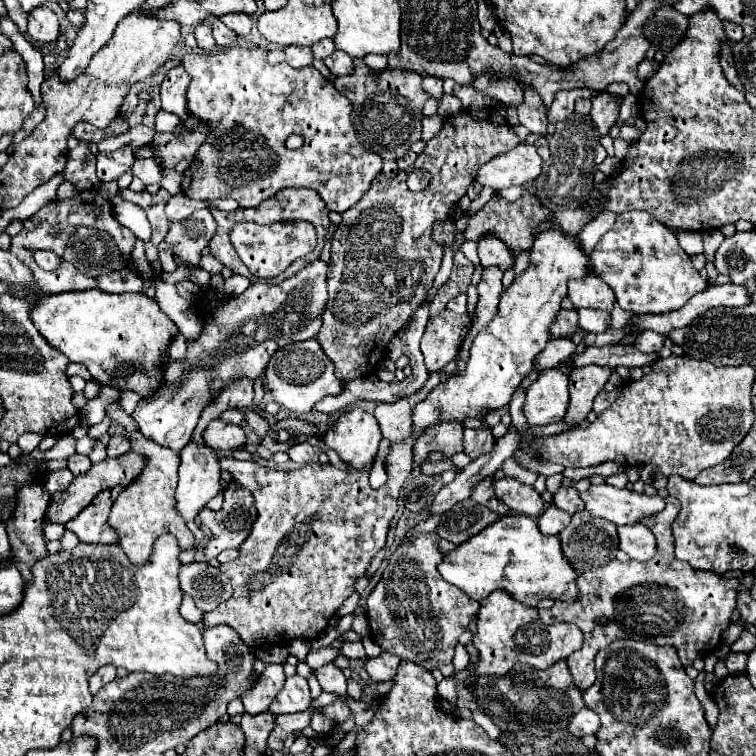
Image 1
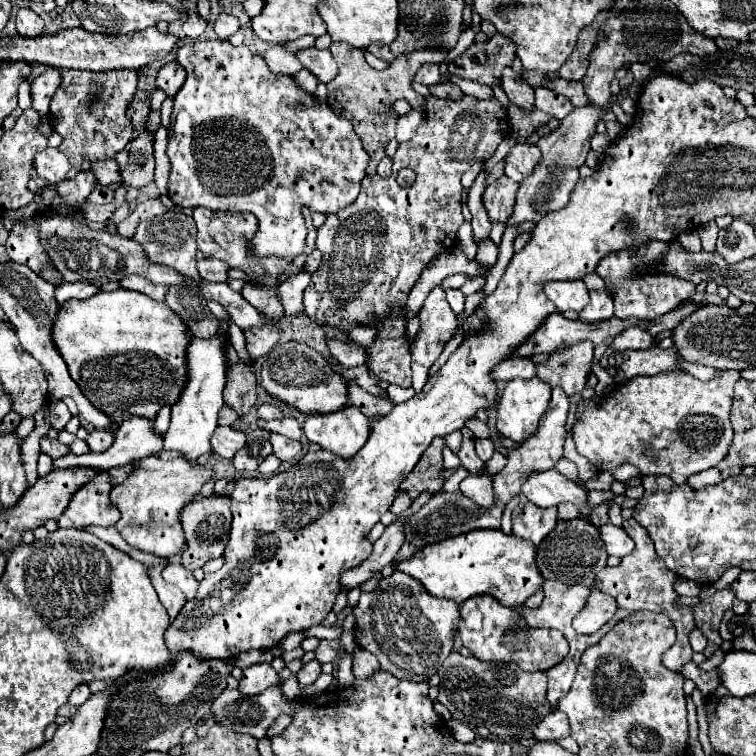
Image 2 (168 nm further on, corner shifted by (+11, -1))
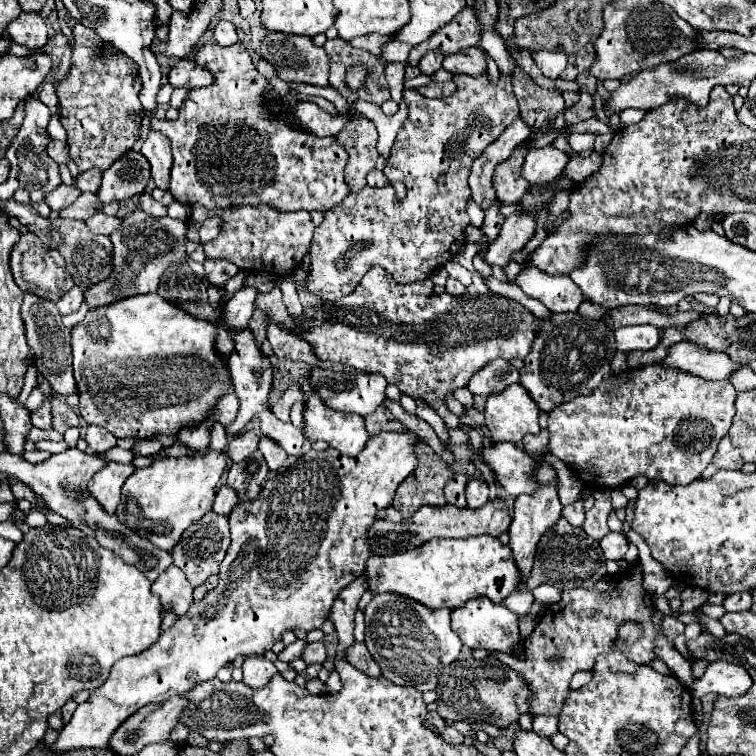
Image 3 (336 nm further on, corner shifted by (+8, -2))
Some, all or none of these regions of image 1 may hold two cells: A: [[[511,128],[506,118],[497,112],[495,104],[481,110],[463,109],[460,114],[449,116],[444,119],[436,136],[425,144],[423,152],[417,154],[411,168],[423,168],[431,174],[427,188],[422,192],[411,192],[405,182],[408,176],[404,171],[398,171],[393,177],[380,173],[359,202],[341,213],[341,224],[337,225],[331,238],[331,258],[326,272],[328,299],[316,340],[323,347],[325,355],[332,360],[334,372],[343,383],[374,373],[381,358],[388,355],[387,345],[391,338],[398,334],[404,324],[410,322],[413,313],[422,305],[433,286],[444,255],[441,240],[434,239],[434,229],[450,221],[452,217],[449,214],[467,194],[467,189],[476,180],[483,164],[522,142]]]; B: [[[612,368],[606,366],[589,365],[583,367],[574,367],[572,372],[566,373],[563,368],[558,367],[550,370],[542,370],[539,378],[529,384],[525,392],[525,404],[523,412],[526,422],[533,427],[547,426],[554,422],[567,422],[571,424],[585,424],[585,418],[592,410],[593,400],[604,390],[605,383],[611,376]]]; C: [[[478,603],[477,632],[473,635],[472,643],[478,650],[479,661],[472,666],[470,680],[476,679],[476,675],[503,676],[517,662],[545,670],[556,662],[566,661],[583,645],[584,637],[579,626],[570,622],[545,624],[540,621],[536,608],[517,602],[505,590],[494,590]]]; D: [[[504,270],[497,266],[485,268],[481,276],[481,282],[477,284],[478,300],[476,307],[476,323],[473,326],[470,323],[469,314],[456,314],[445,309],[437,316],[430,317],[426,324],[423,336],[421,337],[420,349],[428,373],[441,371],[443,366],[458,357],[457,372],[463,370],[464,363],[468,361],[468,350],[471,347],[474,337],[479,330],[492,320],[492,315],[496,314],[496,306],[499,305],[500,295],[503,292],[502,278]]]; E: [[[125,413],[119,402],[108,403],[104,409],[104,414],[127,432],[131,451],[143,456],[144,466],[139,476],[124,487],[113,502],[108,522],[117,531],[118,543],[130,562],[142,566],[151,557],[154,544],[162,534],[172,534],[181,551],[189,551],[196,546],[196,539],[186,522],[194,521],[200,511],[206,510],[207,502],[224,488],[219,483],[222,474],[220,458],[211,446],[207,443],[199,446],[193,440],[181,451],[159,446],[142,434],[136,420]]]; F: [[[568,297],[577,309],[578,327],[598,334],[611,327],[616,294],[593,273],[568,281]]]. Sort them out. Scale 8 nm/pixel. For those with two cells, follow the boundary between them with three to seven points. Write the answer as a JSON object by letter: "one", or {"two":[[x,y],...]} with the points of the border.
{"A":"one","B":{"two":[[568,373],[567,393],[569,398],[566,411],[562,417],[563,419]]},"C":"one","D":{"two":[[471,325],[457,350],[457,355]]},"E":{"two":[[179,451],[180,463],[177,468],[174,497],[176,509],[185,523]]},"F":{"two":[[577,309],[597,308],[610,311]]}}

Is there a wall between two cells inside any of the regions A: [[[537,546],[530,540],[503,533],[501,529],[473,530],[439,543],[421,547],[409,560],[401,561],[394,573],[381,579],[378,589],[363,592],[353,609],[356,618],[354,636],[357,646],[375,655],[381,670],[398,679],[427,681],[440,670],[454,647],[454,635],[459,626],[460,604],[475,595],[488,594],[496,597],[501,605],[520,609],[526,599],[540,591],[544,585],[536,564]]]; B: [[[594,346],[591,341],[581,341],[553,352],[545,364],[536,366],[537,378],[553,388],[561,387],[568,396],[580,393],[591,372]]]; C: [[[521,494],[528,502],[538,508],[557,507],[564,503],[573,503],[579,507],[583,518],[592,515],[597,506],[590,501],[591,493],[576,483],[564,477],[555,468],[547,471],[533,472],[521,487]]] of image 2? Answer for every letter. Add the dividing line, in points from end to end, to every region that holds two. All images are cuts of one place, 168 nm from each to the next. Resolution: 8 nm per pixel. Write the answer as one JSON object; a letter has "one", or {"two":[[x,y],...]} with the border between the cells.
{"A":{"two":[[396,569],[409,574],[429,593],[437,597],[451,598],[459,604]]},"B":"one","C":"one"}

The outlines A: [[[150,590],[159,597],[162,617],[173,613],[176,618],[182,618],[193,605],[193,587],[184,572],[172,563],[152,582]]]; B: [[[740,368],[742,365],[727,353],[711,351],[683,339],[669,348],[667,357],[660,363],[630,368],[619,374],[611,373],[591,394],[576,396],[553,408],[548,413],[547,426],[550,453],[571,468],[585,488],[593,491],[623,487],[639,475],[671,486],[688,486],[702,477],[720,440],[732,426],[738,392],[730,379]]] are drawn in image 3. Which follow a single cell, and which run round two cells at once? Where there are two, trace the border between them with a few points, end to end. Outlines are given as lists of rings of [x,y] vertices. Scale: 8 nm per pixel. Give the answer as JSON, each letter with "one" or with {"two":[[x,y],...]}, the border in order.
{"A":"one","B":{"two":[[661,363],[672,368],[683,369],[703,378],[729,380]]}}

